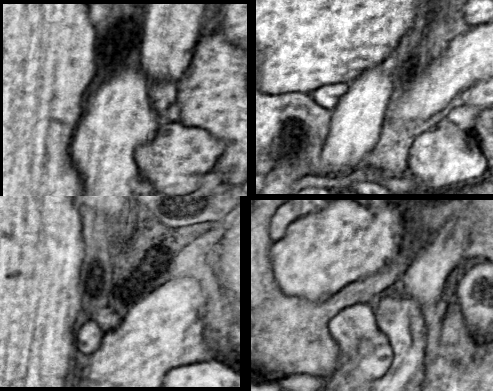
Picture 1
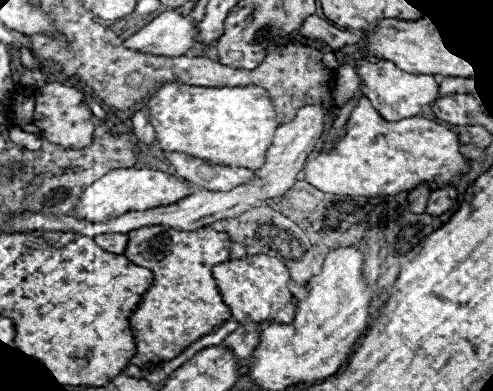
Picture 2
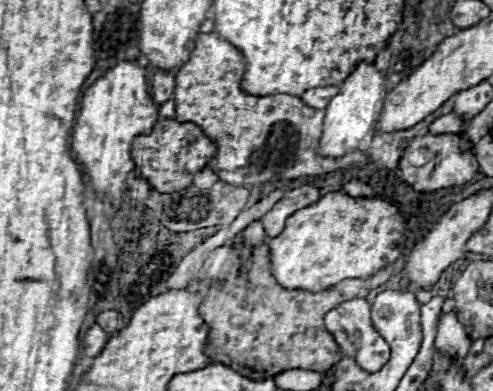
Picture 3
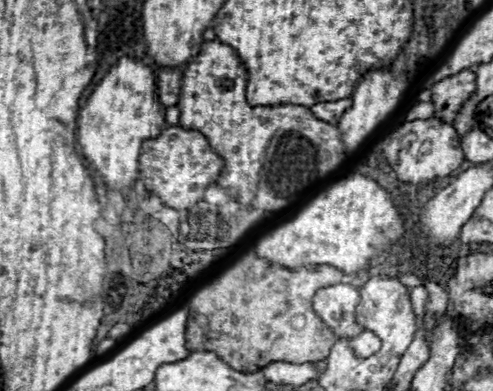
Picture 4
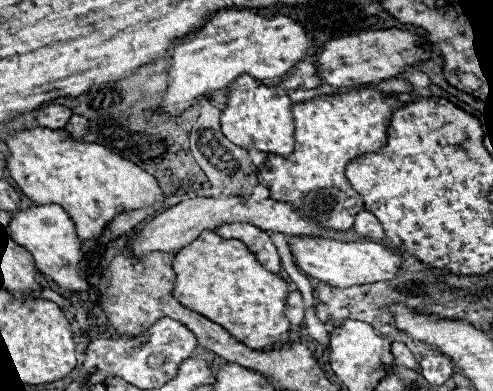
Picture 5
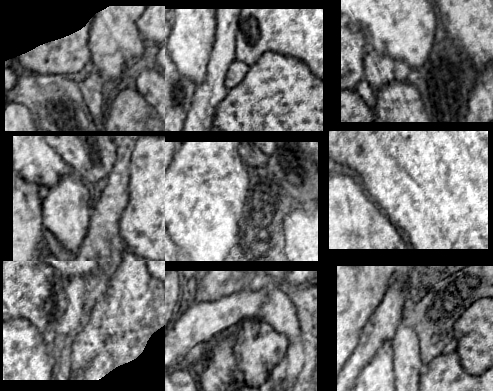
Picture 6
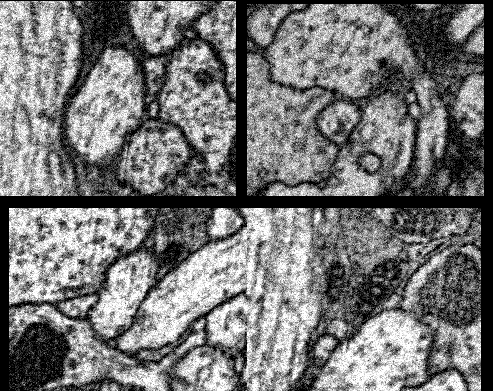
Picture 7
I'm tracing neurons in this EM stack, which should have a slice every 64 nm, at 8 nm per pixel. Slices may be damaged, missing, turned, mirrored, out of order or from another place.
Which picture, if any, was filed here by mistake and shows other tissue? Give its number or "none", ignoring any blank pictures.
none

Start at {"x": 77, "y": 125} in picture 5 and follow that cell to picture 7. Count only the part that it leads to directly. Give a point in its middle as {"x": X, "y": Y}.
{"x": 340, "y": 329}

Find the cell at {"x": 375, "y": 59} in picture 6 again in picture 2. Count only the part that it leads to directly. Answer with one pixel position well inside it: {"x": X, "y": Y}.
{"x": 243, "y": 341}

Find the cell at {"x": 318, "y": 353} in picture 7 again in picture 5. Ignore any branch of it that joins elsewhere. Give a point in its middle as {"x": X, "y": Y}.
{"x": 54, "y": 118}

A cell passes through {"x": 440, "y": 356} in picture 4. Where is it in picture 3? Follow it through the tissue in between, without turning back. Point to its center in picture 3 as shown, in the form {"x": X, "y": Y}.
{"x": 451, "y": 339}

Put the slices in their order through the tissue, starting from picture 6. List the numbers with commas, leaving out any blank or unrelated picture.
6, 2, 5, 1, 3, 4, 7

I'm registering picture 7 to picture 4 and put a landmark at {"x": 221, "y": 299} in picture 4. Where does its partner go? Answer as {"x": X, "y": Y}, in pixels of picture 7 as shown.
{"x": 471, "y": 327}

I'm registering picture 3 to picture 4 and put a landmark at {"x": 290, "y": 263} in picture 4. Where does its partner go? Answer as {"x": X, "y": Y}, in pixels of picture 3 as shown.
{"x": 308, "y": 281}

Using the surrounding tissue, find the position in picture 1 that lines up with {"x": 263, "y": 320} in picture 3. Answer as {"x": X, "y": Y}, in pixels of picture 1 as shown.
{"x": 267, "y": 324}

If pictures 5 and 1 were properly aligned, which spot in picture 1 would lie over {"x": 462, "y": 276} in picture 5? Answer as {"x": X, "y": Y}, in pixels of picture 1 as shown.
{"x": 415, "y": 28}

